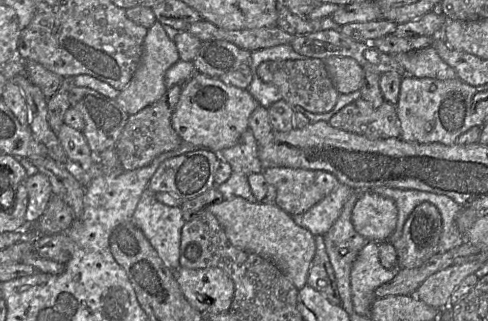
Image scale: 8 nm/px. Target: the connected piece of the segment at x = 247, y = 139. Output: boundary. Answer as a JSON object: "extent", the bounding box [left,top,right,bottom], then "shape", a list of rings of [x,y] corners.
{"extent":[216,128,263,175],"shape":[[[250,128],[241,135],[234,146],[223,149],[216,154],[218,154],[219,160],[229,163],[234,172],[249,175],[263,171],[258,157],[258,143]]]}

